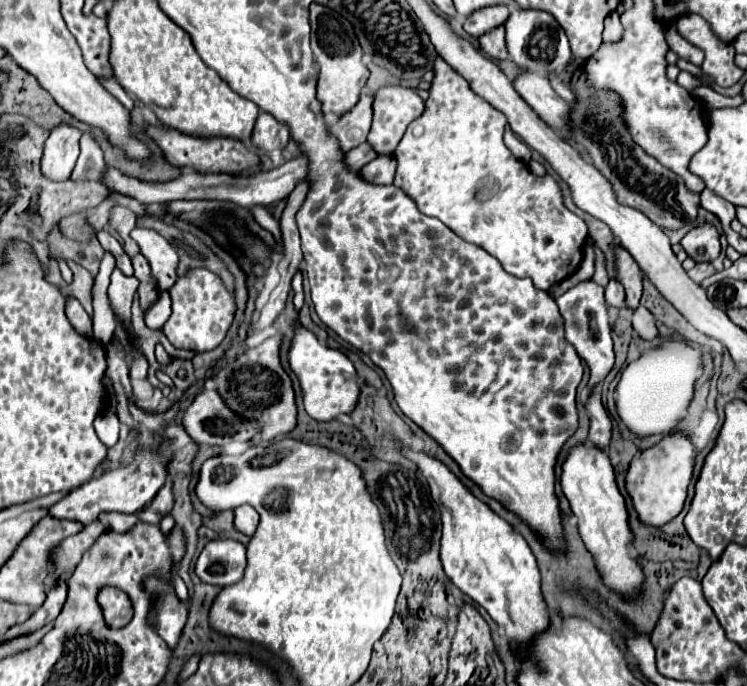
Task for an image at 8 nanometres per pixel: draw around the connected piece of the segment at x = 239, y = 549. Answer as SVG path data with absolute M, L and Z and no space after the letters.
M211 540L197 558L197 576L215 586L229 586L241 580L245 572L245 546L235 540Z

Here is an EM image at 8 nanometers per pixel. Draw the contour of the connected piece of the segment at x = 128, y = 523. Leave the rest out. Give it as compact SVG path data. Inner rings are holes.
M107 512L107 514L101 514L99 520L101 520L107 528L111 528L111 530L115 530L115 532L125 532L125 530L129 530L129 528L131 528L139 518L137 518L135 514Z

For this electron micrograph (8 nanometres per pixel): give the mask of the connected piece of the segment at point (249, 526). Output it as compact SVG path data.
M243 504L243 506L235 508L235 528L239 532L243 532L245 536L251 538L253 532L257 530L257 524L259 524L259 514L253 506Z

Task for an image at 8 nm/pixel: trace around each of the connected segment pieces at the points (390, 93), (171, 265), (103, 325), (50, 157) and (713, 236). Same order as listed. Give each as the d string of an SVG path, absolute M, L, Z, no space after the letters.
M383 86L373 94L373 122L367 144L379 156L393 154L407 126L423 114L423 100L415 90L403 86Z
M137 226L137 244L141 248L141 254L147 256L151 264L151 276L157 280L159 290L169 290L173 282L177 280L177 264L179 254L175 248L155 230L151 228L139 228Z
M111 252L103 254L99 274L95 276L93 284L93 338L103 345L107 345L116 328L116 317L111 308L107 294L109 276L115 268L115 256Z
M59 124L53 128L45 142L45 152L41 160L41 170L51 180L67 180L73 172L75 160L79 156L81 132L69 124Z
M705 222L689 230L685 234L685 240L681 240L681 246L685 248L687 256L691 256L695 262L713 262L721 252L719 236L721 234L717 232L717 228Z

